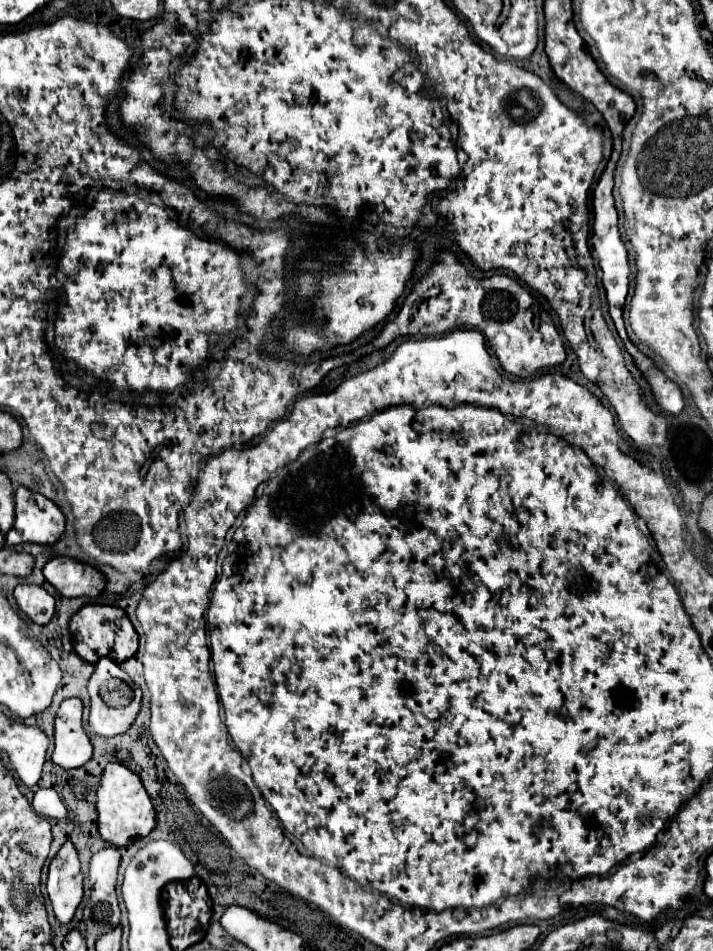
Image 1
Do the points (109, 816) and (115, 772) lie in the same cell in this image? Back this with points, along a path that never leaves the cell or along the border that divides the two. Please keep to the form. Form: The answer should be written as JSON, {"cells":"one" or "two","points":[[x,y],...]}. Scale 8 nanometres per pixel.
{"cells":"one","points":[[116,794]]}

